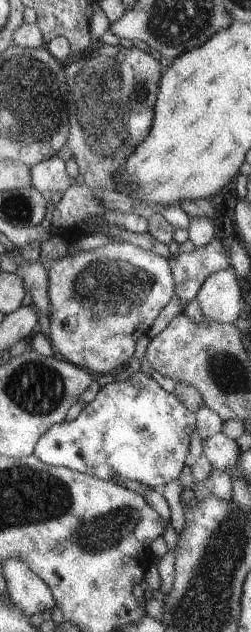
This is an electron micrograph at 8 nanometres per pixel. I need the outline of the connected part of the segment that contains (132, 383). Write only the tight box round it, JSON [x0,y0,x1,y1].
[33,371,195,487]

